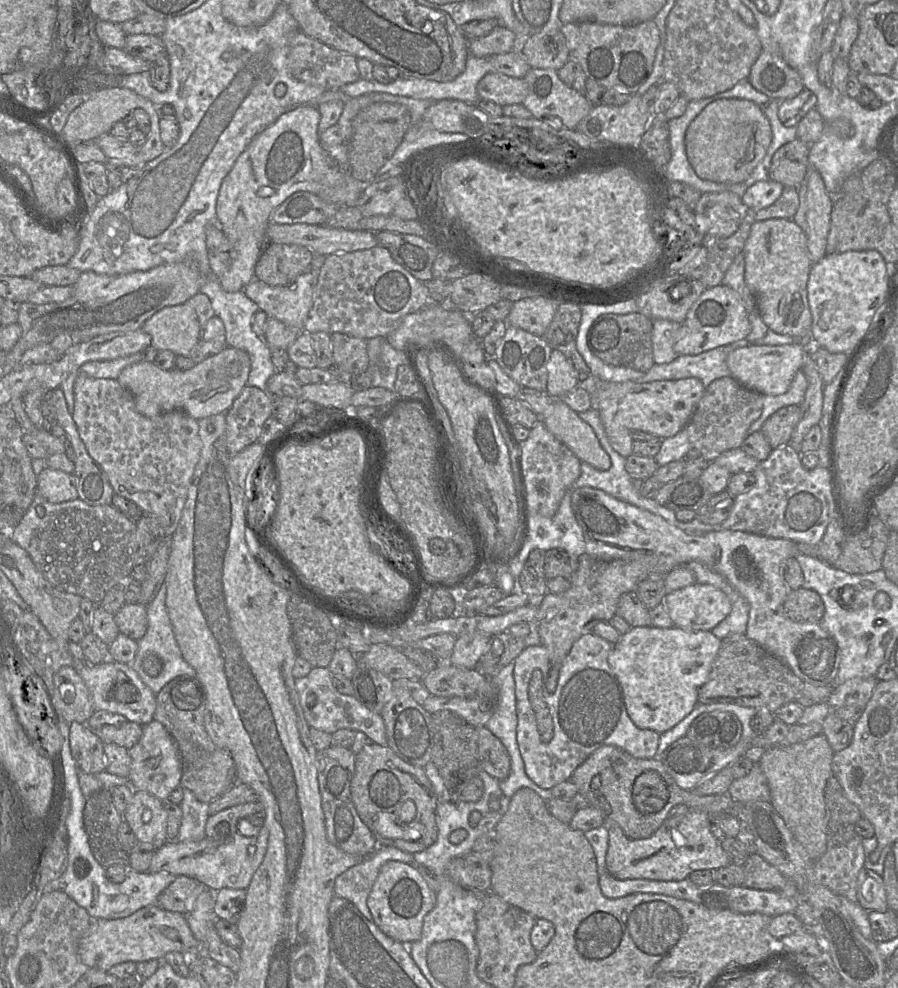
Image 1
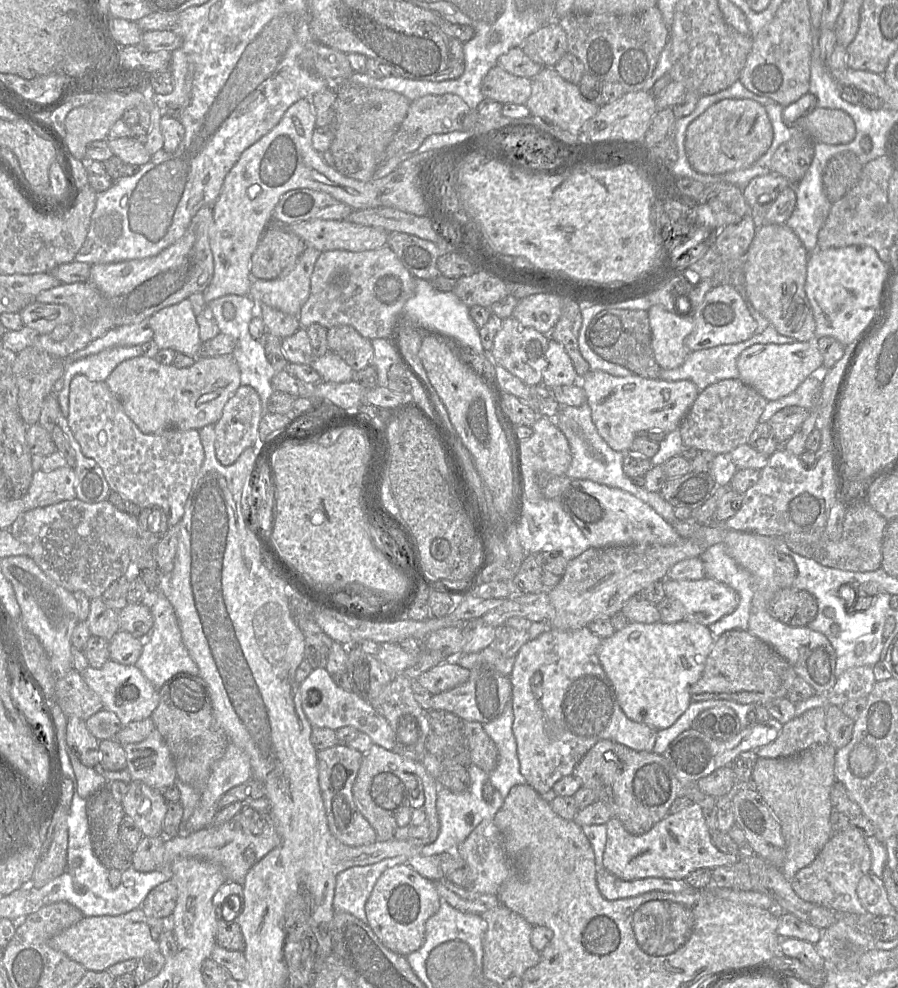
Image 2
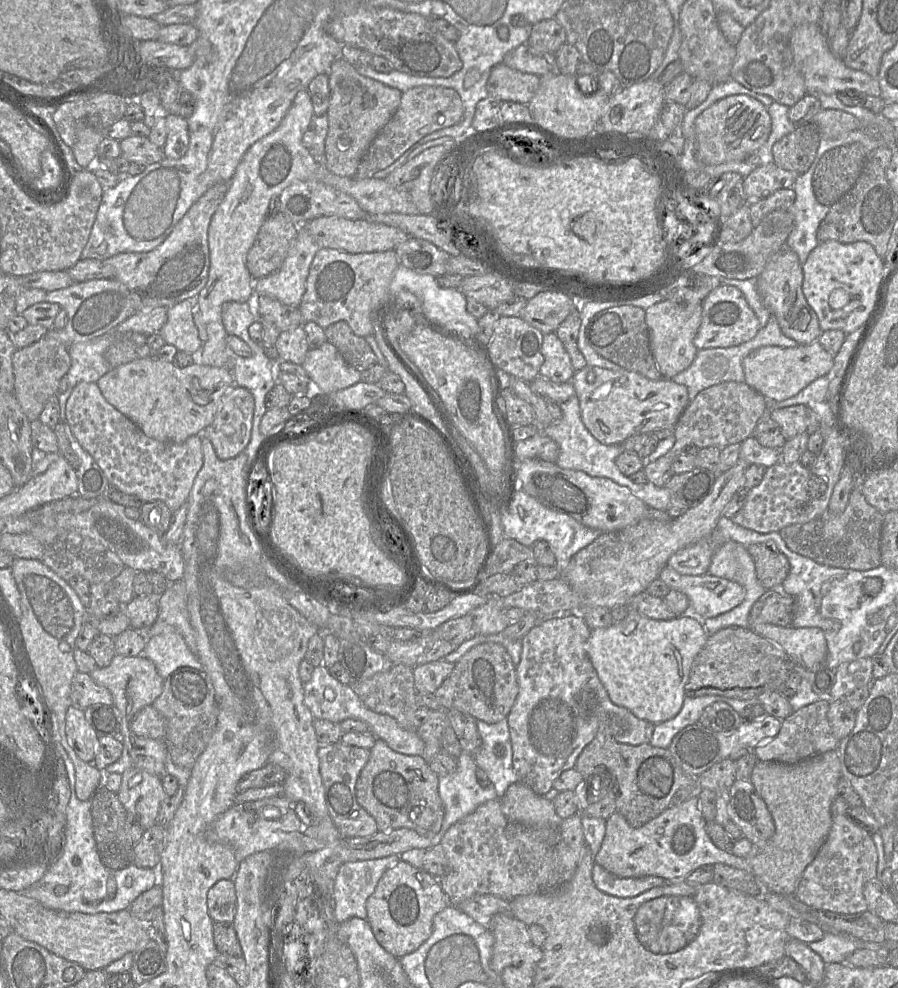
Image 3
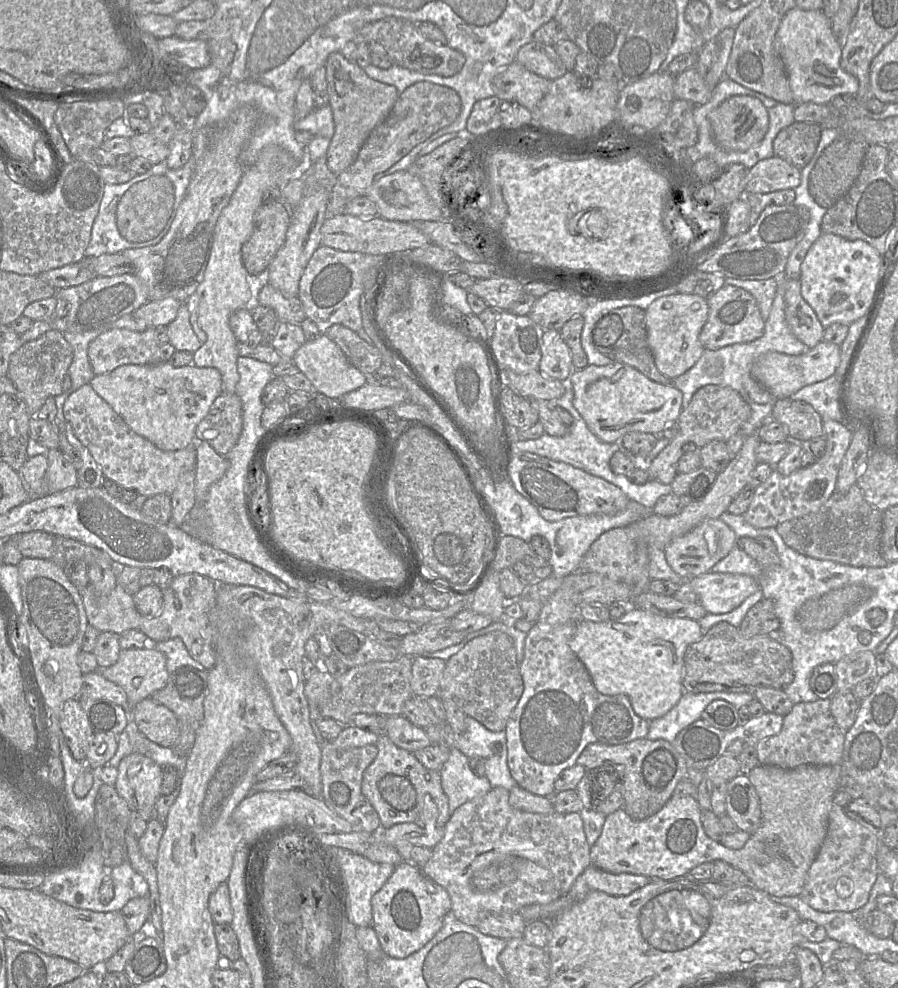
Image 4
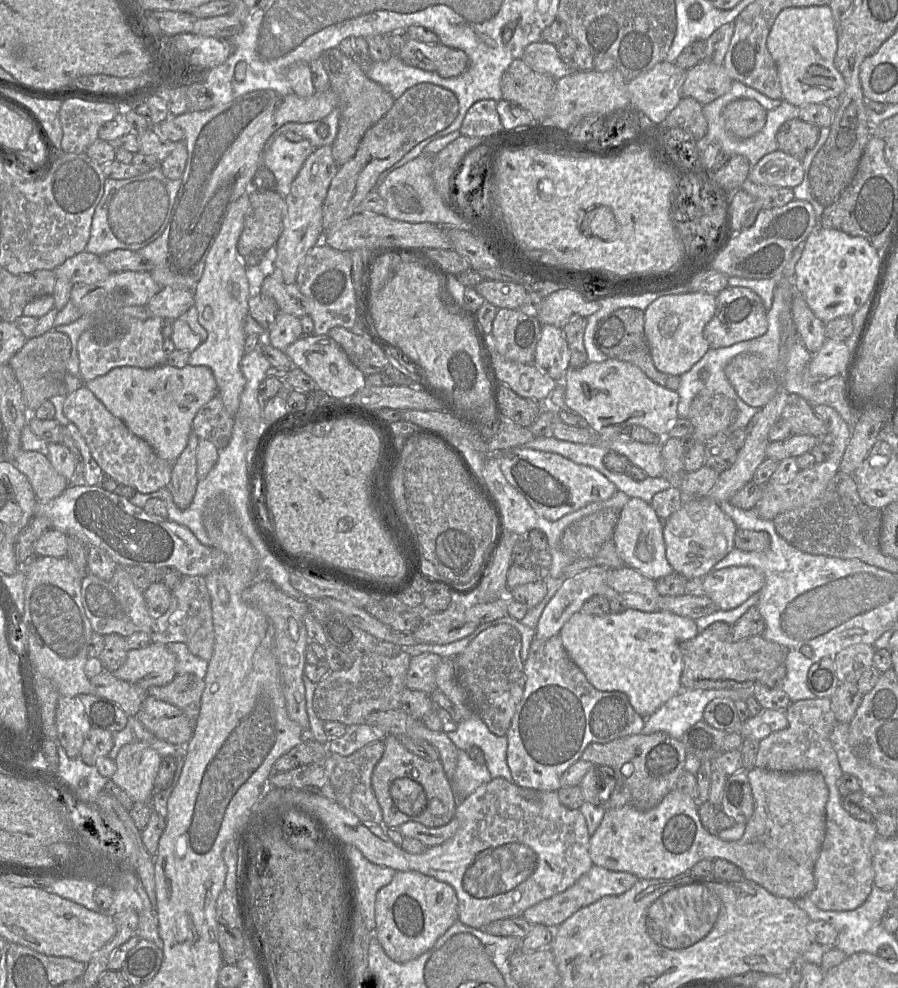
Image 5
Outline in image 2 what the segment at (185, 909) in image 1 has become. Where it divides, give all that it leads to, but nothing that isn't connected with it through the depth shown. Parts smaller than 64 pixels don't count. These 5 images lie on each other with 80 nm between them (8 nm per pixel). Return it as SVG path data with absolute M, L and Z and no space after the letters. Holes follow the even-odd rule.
M169 879L152 889L139 908L148 917L168 918L176 906L177 895L177 887Z

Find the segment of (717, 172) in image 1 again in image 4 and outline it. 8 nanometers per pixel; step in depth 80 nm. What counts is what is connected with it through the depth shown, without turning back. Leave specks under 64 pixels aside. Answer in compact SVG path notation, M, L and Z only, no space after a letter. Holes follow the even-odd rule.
M735 95L723 101L708 115L713 130L713 140L723 149L745 151L757 145L768 130L768 109L754 97Z

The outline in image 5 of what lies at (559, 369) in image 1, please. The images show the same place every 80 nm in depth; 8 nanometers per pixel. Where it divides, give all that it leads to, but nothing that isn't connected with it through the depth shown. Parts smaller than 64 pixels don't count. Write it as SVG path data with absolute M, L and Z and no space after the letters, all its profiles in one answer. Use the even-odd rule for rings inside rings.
M552 325L541 326L534 366L553 380L561 379L570 368L570 352L562 329Z

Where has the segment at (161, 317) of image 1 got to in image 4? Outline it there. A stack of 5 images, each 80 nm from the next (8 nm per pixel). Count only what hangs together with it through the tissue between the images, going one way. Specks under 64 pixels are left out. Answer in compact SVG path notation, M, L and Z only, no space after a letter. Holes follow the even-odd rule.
M192 299L182 303L176 318L168 325L169 343L176 351L195 353L203 345L190 323L191 307Z

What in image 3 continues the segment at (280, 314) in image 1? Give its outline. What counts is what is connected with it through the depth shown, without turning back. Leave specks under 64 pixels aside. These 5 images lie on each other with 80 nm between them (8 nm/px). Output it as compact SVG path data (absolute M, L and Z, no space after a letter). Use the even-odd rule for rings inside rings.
M306 224L298 226L297 237L292 244L282 266L274 273L255 281L255 288L260 295L266 295L289 306L299 306L306 289L306 280L310 265L320 247L306 229Z

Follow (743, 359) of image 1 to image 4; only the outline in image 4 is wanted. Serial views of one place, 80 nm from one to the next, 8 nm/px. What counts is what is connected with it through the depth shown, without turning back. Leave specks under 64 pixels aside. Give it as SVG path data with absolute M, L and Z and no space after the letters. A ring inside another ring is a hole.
M822 340L818 345L801 355L787 355L779 352L767 352L759 356L752 365L752 377L765 389L774 399L789 398L801 388L823 381L832 376L840 364L840 346Z

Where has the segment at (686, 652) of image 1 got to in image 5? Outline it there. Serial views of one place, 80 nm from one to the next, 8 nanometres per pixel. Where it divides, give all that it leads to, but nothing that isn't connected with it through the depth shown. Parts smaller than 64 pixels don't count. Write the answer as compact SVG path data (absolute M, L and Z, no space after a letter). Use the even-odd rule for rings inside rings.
M626 609L621 613L596 616L578 611L559 632L570 659L583 671L587 680L600 691L620 691L628 696L632 708L647 718L681 689L682 654L680 643L698 634L694 619L666 611Z

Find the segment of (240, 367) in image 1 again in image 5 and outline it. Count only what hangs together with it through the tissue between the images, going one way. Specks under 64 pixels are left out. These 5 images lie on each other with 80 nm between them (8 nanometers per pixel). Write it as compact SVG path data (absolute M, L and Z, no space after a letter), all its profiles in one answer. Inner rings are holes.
M166 363L149 369L114 368L85 382L85 386L112 415L169 463L175 463L185 449L199 409L217 395L217 384L208 367L186 365L175 368Z

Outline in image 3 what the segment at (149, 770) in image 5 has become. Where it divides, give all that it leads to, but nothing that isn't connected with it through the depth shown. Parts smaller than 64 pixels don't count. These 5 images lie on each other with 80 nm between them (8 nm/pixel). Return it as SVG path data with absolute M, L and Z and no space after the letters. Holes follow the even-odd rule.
M135 766L122 775L117 792L119 801L127 813L134 815L144 830L156 824L161 803L167 795L162 787L162 778Z

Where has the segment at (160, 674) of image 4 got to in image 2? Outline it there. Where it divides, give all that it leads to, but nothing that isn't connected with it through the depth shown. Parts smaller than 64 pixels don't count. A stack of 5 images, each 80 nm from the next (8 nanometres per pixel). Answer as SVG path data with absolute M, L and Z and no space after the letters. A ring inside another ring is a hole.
M109 659L102 667L88 666L82 677L87 685L100 697L103 707L116 713L122 727L127 722L140 721L151 717L159 703L158 689L135 665L123 665Z

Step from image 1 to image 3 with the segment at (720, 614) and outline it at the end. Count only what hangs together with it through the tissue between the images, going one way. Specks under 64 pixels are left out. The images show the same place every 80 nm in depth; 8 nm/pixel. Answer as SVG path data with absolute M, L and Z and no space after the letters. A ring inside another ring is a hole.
M665 566L659 578L689 599L690 612L701 620L715 617L738 606L745 598L745 588L732 580L711 575L683 575Z

